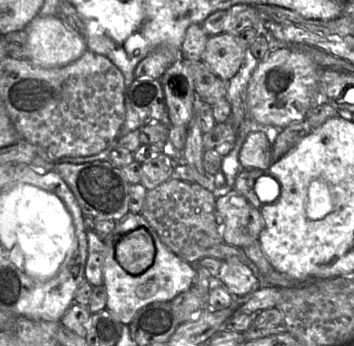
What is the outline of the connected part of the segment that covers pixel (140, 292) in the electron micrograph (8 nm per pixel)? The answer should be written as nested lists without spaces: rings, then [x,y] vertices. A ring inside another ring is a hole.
[[[128,212],[116,222],[115,229],[105,239],[105,261],[103,279],[108,300],[107,309],[123,324],[130,324],[135,315],[146,305],[158,301],[171,301],[177,295],[191,289],[194,284],[195,265],[173,253],[160,239],[155,229],[141,213]],[[144,228],[152,237],[156,249],[153,265],[140,275],[131,275],[125,271],[116,259],[119,240],[128,232]]]

